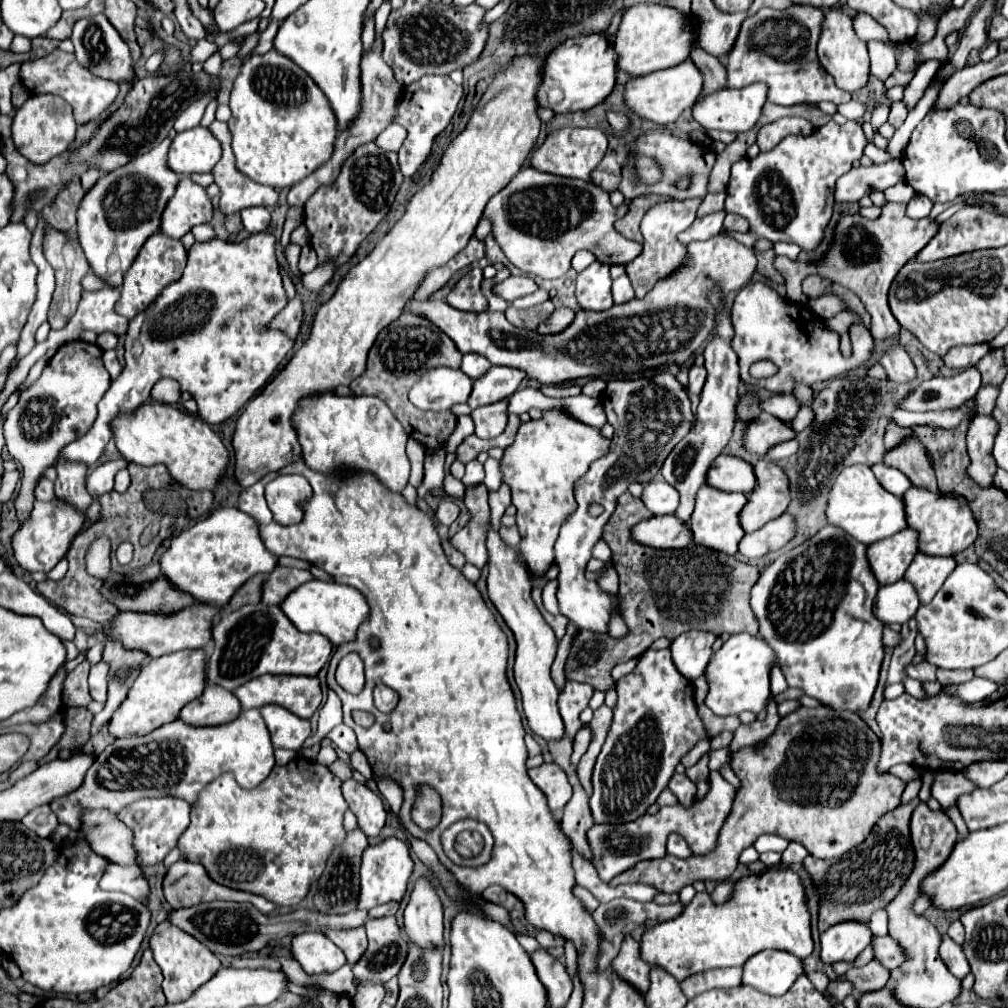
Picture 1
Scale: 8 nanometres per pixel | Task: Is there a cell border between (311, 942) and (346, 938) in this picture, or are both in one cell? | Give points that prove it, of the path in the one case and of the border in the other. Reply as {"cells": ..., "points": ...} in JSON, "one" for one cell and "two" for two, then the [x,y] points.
{"cells":"two","points":[[322,931],[343,951],[347,964]]}

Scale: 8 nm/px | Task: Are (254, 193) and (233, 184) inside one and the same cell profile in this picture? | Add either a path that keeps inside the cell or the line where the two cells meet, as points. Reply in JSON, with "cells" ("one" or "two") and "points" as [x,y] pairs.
{"cells":"one","points":[[241,201]]}

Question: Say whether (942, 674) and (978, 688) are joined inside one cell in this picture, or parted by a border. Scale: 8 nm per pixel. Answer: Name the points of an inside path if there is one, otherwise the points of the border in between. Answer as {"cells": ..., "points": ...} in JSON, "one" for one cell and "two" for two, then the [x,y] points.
{"cells":"two","points":[[943,686],[948,684],[966,683],[972,681],[974,679],[974,676]]}

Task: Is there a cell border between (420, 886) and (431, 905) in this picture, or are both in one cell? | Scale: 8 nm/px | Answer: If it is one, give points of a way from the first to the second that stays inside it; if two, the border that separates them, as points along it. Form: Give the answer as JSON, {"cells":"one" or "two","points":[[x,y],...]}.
{"cells":"one","points":[[426,896]]}

